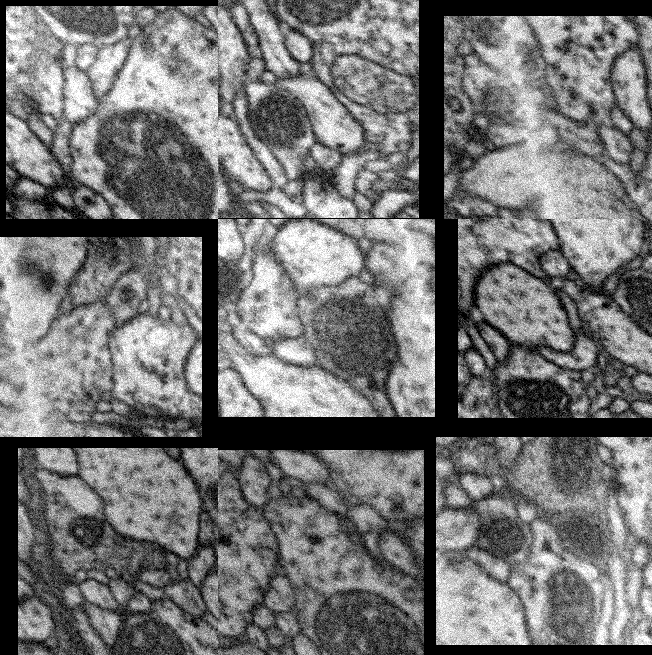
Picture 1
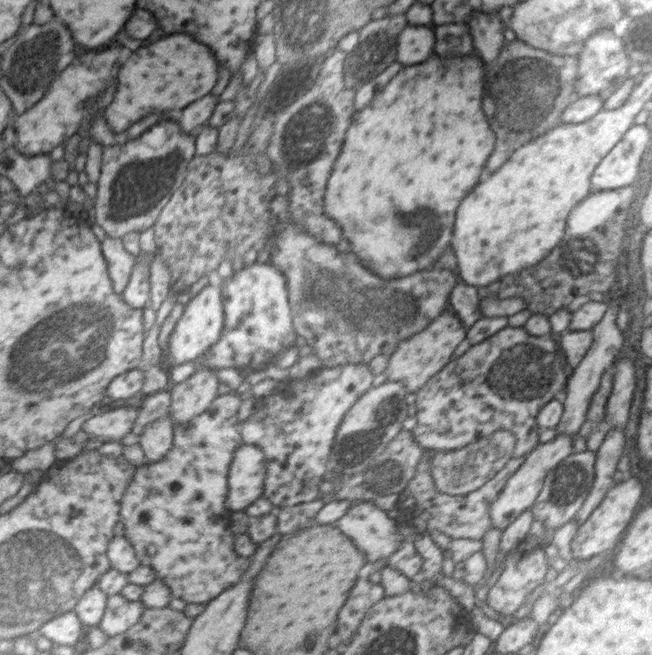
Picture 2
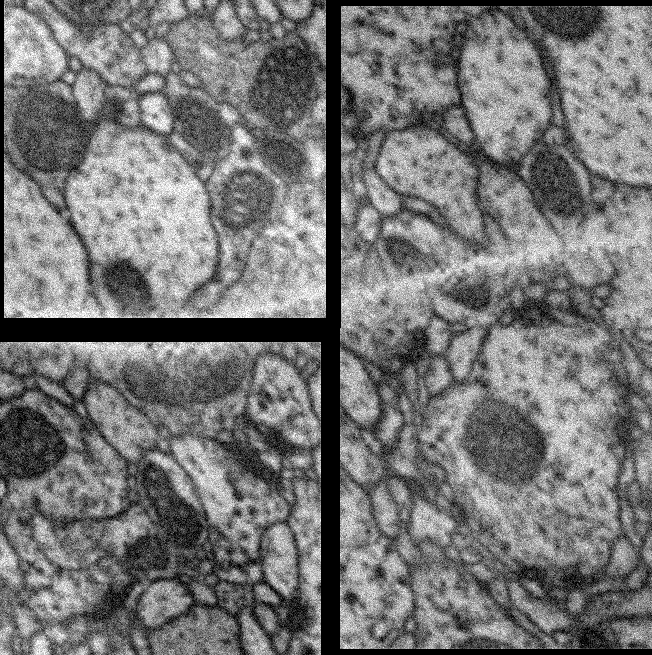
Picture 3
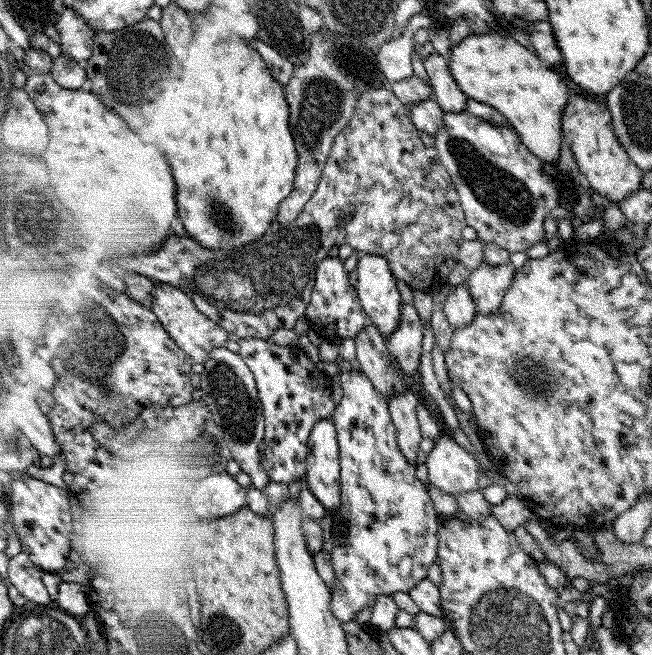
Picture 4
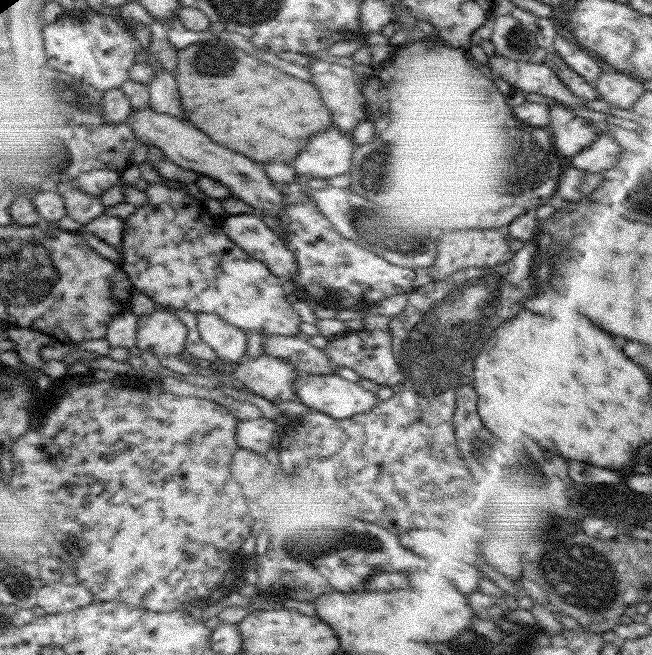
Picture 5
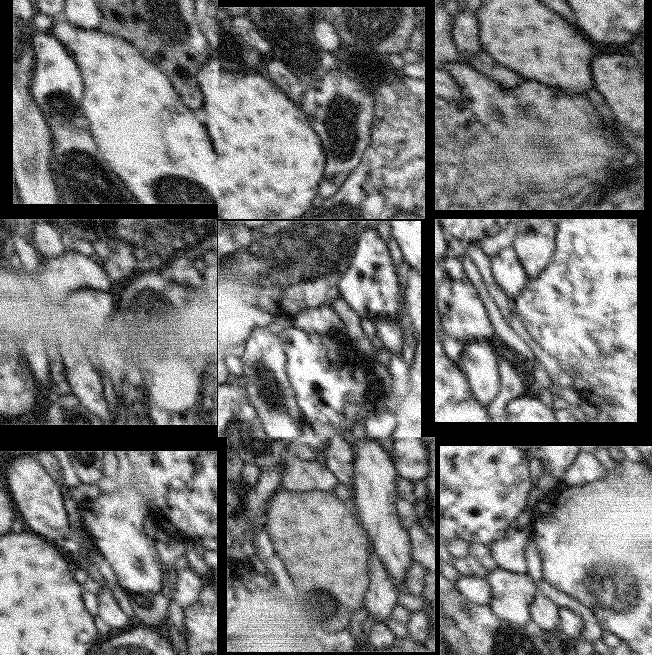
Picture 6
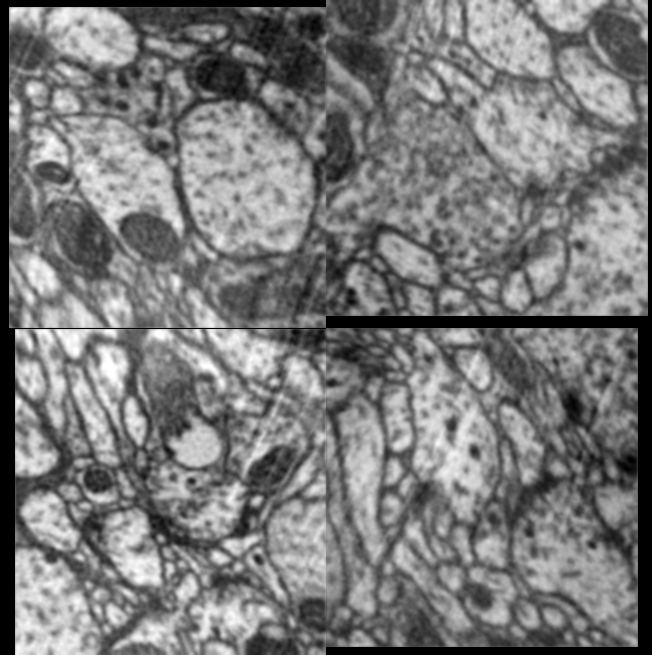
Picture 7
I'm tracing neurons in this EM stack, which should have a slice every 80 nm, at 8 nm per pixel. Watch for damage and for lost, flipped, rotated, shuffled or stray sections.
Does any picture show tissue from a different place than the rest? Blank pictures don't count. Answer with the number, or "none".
none

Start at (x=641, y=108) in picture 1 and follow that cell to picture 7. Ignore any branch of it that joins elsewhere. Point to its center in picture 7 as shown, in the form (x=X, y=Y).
(x=396, y=409)

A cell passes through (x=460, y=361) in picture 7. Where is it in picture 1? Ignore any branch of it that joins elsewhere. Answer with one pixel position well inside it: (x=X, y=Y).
(x=252, y=474)

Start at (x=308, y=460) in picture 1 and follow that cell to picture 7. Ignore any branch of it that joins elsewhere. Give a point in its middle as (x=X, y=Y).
(x=529, y=449)

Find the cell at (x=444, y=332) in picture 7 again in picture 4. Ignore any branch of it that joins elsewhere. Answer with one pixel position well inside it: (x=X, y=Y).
(x=405, y=344)

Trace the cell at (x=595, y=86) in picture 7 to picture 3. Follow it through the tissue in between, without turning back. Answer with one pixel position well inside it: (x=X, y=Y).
(x=501, y=192)

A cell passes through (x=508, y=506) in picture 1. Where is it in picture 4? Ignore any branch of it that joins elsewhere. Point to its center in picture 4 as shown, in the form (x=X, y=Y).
(x=279, y=15)

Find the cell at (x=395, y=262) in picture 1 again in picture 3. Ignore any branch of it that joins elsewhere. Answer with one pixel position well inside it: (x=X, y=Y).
(x=90, y=91)

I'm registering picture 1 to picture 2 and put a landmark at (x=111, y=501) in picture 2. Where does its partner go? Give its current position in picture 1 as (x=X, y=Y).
(x=289, y=548)

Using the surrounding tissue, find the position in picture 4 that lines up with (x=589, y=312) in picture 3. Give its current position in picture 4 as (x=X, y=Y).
(x=629, y=255)

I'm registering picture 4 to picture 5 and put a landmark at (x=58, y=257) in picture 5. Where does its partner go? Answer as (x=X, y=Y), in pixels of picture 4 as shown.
(x=474, y=611)

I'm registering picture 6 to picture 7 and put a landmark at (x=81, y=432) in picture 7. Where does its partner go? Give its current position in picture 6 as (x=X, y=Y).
(x=59, y=367)

